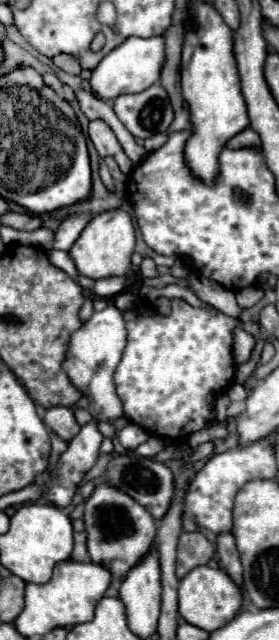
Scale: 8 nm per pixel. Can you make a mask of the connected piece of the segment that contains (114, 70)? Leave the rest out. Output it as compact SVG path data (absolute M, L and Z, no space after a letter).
M130 37L122 45L118 45L114 51L110 51L98 67L92 71L90 85L92 91L100 99L116 99L122 93L138 93L144 91L146 87L154 85L158 81L160 69L162 69L162 59L164 59L164 43L162 37Z

